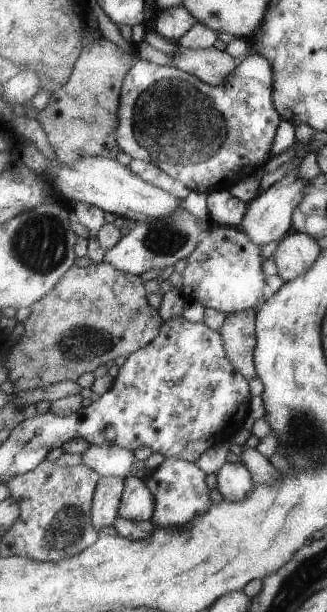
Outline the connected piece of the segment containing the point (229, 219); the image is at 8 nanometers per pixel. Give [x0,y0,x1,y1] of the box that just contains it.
[207,190,248,228]

